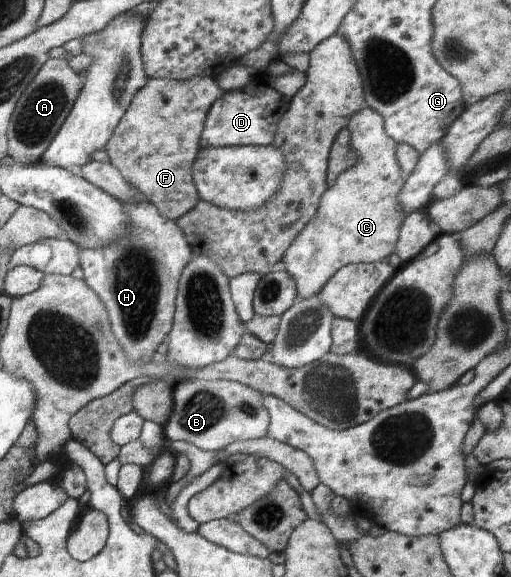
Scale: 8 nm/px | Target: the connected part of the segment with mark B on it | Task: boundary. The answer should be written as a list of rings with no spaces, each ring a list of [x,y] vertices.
[[[176,380],[173,410],[162,427],[164,439],[182,440],[207,452],[217,452],[237,441],[264,438],[269,428],[269,413],[263,397],[251,387],[232,380]]]

